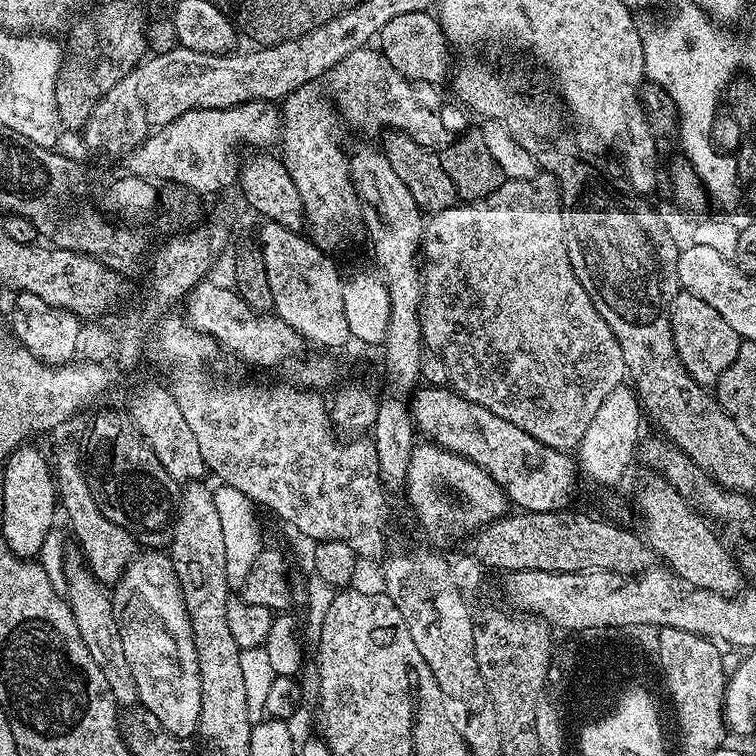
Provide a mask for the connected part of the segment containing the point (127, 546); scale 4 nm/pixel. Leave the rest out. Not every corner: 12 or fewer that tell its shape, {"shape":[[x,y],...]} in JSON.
{"shape":[[77,445],[54,456],[58,504],[98,583],[115,585],[135,538],[94,502]]}

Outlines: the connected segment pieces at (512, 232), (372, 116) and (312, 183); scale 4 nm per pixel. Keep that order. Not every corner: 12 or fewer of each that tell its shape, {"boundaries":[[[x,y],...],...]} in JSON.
{"boundaries":[[[538,174],[424,225],[448,384],[559,452],[626,369]],[[377,47],[326,75],[356,128],[422,146],[453,139],[444,88],[408,80]],[[315,83],[282,100],[278,152],[307,235],[336,254],[361,231],[345,149]]]}

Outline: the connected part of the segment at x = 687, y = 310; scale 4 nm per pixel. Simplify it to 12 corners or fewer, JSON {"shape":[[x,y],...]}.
{"shape":[[681,290],[674,346],[694,382],[714,386],[738,358],[741,336]]}

